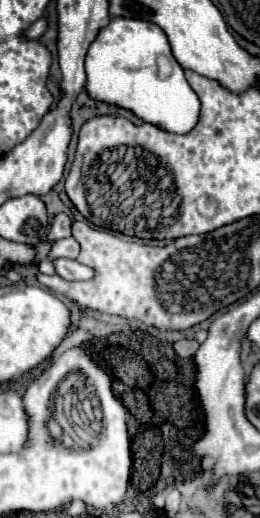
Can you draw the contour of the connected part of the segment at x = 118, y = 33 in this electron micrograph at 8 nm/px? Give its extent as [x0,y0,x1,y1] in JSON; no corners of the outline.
[87,17,199,133]

